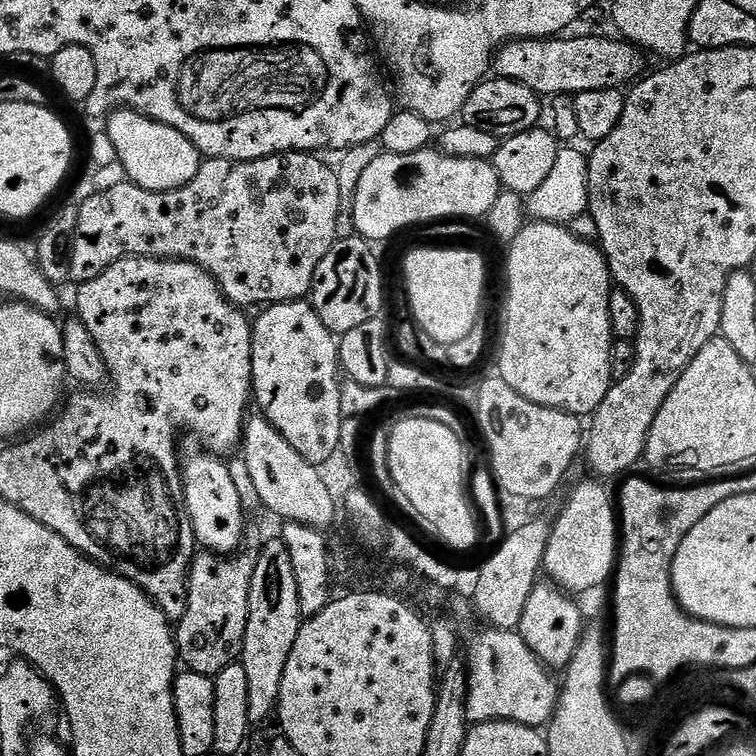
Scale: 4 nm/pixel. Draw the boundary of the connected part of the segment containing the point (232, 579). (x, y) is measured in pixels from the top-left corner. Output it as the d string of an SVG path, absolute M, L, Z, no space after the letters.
M204 550L193 559L192 567L188 570L186 614L175 625L174 635L179 659L189 672L215 678L219 672L226 670L226 666L235 664L240 659L246 638L246 622L250 614L250 582L254 578L256 565L256 556L253 553L243 552L217 554Z

